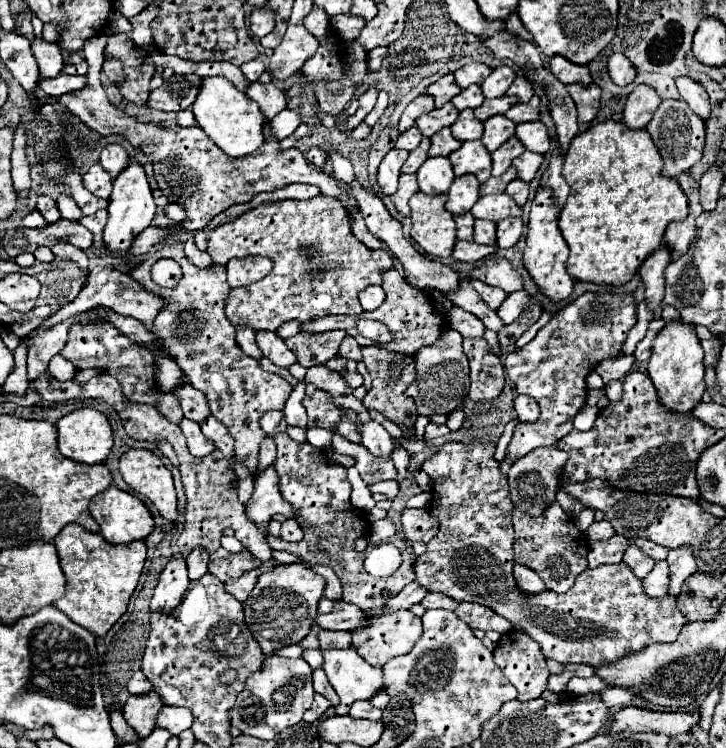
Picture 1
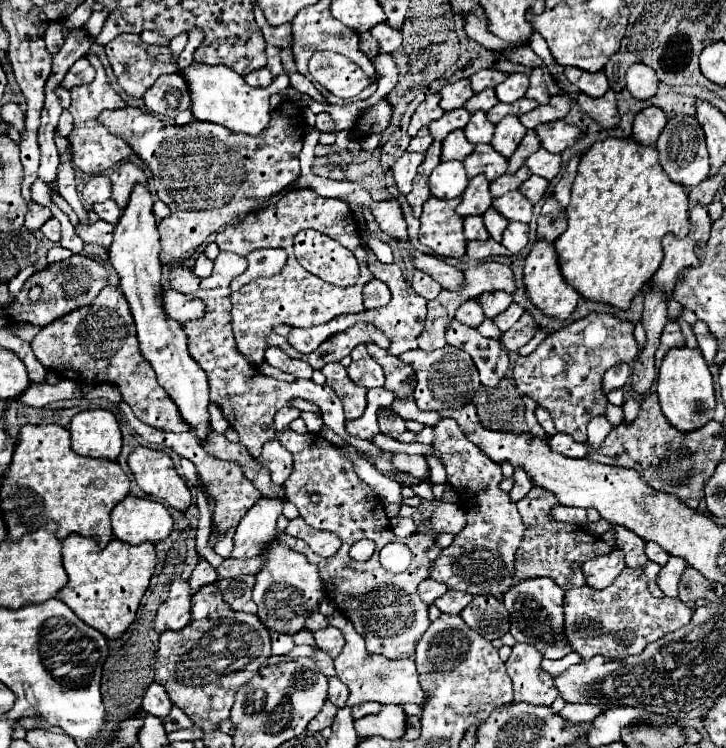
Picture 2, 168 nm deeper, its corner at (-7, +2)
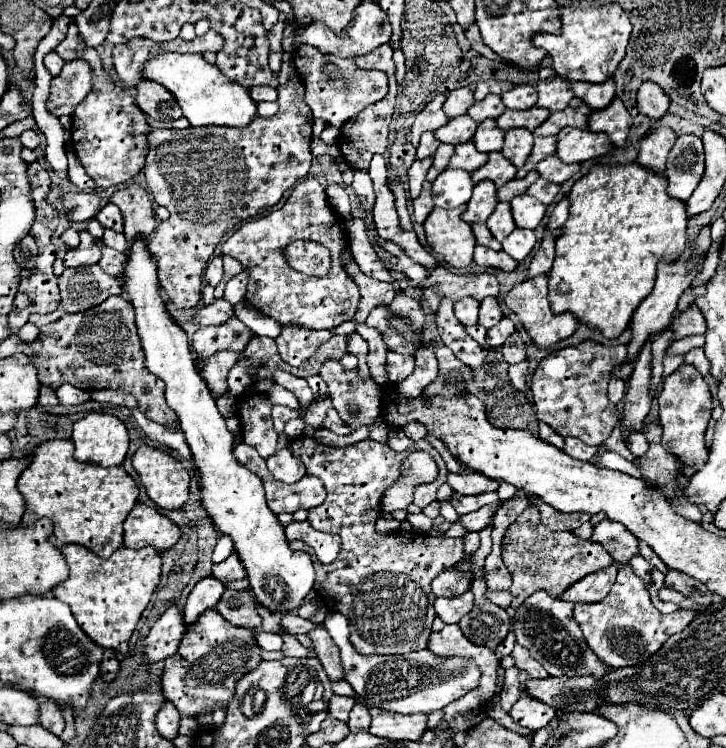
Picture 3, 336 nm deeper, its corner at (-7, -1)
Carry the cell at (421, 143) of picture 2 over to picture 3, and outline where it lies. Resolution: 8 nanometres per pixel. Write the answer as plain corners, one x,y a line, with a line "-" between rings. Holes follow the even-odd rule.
423,133
421,141
419,141
419,147
417,147
417,159
431,157
437,147
439,147
439,141
433,137
433,133

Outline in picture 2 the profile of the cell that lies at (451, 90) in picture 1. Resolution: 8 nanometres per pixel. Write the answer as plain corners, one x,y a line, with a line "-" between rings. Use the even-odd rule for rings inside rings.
457,80
441,90
441,108
451,112
455,108
463,108
463,104
473,96
469,80

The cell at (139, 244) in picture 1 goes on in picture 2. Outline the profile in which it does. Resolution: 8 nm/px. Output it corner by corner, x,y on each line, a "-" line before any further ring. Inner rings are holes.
293,100
281,102
281,106
277,106
277,108
271,112
271,122
269,122
269,126
267,126
263,132
259,132
257,136
237,134
237,132
227,130
225,126
211,124
211,122
191,122
191,124
187,124
187,126
167,126
167,124
165,124
163,120
159,120
157,116
151,116
149,112
139,110
139,108
131,108
131,106
129,106
129,108
123,108
123,110
115,110
115,112
103,112
103,116
99,116
99,120
109,128
111,134
115,134
115,136
127,140
127,144
131,144
131,148
135,150
135,154
147,164
147,168
151,170
153,180
155,180
157,198
163,200
163,202
169,206
169,210
171,210
171,214
159,222
159,236
161,236
161,248
163,248
163,252
161,252
161,262
163,262
163,264
169,264
169,266
181,264
181,262
189,260
191,256
195,256
197,248
199,248
201,244
205,244
205,240
207,240
213,232
219,232
221,228
225,228
225,226
229,226
229,224
233,224
233,222
237,222
241,216
253,212
255,208
259,208
261,204
269,202
273,196
277,196
279,192
283,192
289,184
293,184
293,182
299,178
299,152
301,152
301,148
303,148
303,138
305,138
305,134
307,134
307,122
305,122
303,110
297,108
297,104
295,104

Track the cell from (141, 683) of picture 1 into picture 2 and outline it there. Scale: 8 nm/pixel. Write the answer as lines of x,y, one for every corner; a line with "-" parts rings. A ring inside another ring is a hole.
151,684
143,696
143,710
147,714
163,720
171,712
171,708
173,708
173,704
171,704
165,688
161,684

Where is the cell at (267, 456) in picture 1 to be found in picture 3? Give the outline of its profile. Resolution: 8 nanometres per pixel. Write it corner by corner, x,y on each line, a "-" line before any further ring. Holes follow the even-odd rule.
287,447
276,451
266,464
275,479
283,483
297,483
305,475
305,465

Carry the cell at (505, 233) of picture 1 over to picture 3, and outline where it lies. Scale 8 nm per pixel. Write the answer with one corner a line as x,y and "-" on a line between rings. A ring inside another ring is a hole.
517,227
503,241
503,251
509,253
515,261
523,261
531,253
535,243
537,243
537,237
531,229
519,229

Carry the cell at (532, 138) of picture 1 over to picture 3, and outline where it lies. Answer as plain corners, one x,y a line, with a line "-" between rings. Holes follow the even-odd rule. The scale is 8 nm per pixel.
563,127
557,135
557,157
563,163
581,163
587,159
595,159
607,153
611,141
603,133
593,133
589,129
573,129

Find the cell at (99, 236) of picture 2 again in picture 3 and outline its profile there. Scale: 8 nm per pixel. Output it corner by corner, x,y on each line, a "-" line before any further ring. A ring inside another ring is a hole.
105,229
105,233
103,233
103,243
105,243
107,247
117,249
117,251
127,251
127,247
129,247
125,235
123,235
123,233
117,233
117,231
111,231
111,229

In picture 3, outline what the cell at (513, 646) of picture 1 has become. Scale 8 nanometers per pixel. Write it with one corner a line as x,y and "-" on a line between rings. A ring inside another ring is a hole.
519,671
519,681
521,681
521,697
517,699
517,703
511,709
511,717
515,719
515,723
519,723
521,727
527,727
531,731
537,731
541,727
545,727
553,717
555,717
555,709
547,707
547,703
539,703
539,699
529,699
529,695
523,691
523,683
529,679
527,671

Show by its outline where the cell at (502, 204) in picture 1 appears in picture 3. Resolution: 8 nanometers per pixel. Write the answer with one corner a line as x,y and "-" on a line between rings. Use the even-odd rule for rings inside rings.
519,195
511,199
511,213
517,227
535,229
545,215
545,205
531,195

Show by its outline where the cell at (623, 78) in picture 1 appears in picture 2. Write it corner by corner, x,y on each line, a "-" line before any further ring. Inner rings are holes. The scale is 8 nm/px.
635,64
627,70
627,90
633,94
633,98
649,100
657,94
657,86
659,86
659,78
651,68
643,64

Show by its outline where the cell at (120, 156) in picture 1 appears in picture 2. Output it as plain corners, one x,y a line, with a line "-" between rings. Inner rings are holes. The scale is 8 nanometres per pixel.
131,162
121,164
109,178
111,178
111,184
113,184
113,194
111,196
121,210
127,206
133,186
147,184
145,172
137,164
131,164

